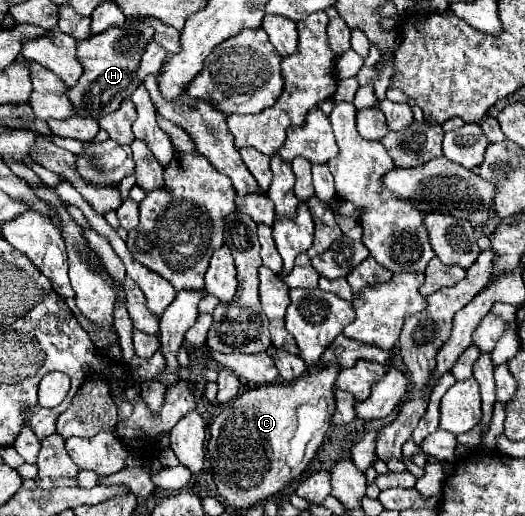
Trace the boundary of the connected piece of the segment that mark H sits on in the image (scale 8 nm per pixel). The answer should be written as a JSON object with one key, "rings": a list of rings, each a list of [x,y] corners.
{"rings":[[[129,16],[125,28],[109,28],[97,36],[79,42],[77,54],[85,72],[79,82],[69,88],[67,96],[83,118],[99,120],[101,116],[117,110],[123,100],[131,98],[131,94],[141,84],[141,80],[137,78],[137,64],[149,40],[153,40],[153,28],[149,26],[147,18]]]}

